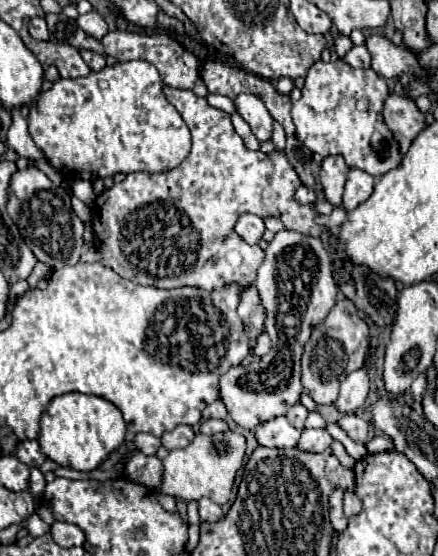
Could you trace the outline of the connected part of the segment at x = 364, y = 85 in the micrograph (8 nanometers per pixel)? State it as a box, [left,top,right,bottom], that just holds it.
[291,60,403,178]

